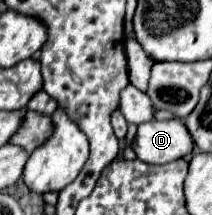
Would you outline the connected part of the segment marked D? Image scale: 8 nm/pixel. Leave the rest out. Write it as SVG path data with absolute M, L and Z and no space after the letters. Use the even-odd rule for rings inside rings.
M150 120L138 126L134 152L148 164L168 164L194 150L194 140L182 120Z

